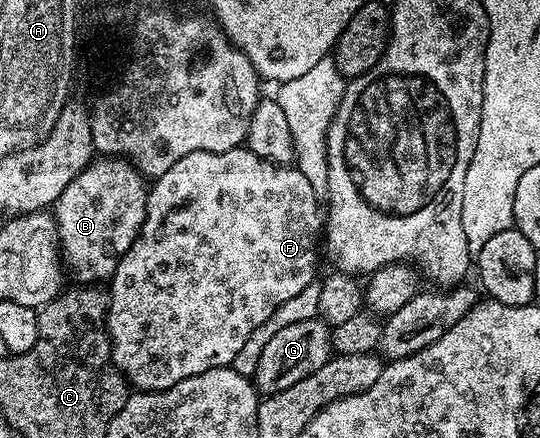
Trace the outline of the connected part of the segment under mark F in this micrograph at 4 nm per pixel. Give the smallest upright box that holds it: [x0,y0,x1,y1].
[108,148,322,391]

